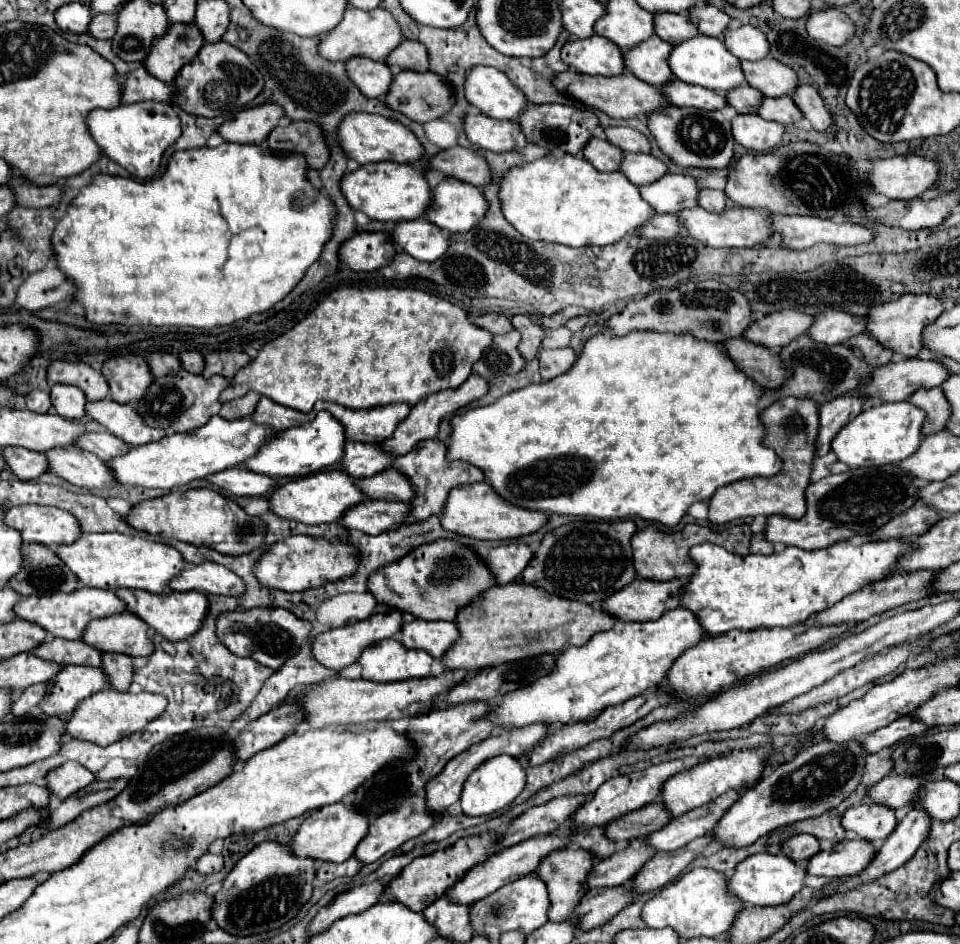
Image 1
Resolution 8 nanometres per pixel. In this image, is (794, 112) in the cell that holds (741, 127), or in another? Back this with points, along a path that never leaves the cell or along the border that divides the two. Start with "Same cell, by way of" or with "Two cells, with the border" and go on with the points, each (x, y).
Two cells, with the border (757, 114), (760, 115), (760, 117), (763, 117), (764, 119), (776, 121), (776, 123), (782, 123), (782, 125), (785, 125), (789, 128)

